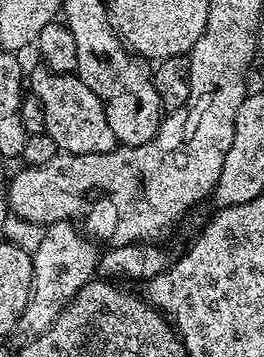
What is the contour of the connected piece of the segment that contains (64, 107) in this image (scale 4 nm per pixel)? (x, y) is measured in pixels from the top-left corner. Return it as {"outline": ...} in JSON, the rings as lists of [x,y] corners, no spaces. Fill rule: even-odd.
{"outline":[[[39,66],[34,73],[29,73],[28,88],[36,98],[40,98],[40,106],[44,106],[44,126],[52,142],[62,152],[72,154],[90,154],[92,152],[110,152],[116,146],[112,126],[108,126],[108,118],[100,98],[84,86],[84,82],[76,74],[54,72],[47,66]]]}

